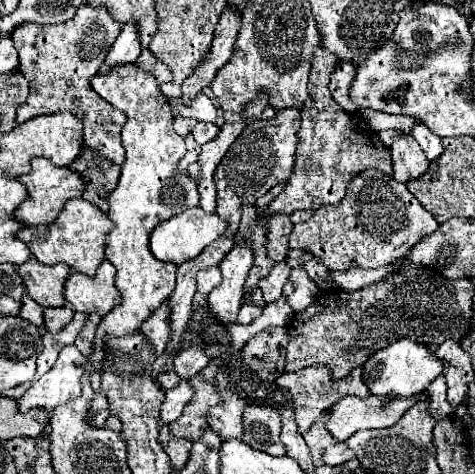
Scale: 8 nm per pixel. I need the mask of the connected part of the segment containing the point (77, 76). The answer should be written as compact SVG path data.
M82 4L76 16L64 24L26 22L16 26L12 32L12 42L18 50L22 74L30 84L30 96L24 106L18 108L16 122L24 124L26 120L32 120L36 116L68 110L82 120L86 146L112 160L114 164L122 164L124 148L120 142L120 130L126 124L126 114L110 106L106 100L98 98L98 94L94 94L90 86L90 78L98 74L106 58L106 50L110 50L120 30L122 26L118 26L118 22L110 18L108 10L90 4Z

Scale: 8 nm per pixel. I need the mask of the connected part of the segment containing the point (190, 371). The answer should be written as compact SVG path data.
M186 348L182 350L176 360L174 360L174 370L182 380L188 380L192 376L196 376L202 368L208 366L208 358L204 352L196 350L196 348Z

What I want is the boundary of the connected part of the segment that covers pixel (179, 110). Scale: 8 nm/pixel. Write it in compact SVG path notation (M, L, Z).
M198 94L196 98L192 98L190 102L182 102L182 98L166 98L172 114L176 116L192 116L200 122L214 122L216 120L216 106L212 104L212 100L206 94Z

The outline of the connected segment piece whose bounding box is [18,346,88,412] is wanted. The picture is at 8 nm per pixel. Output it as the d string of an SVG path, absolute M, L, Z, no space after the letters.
M66 346L58 356L56 364L50 372L46 372L40 380L36 380L28 392L18 400L22 412L28 412L36 406L56 408L72 398L76 398L82 390L80 378L86 372L86 358L80 354L76 346Z

